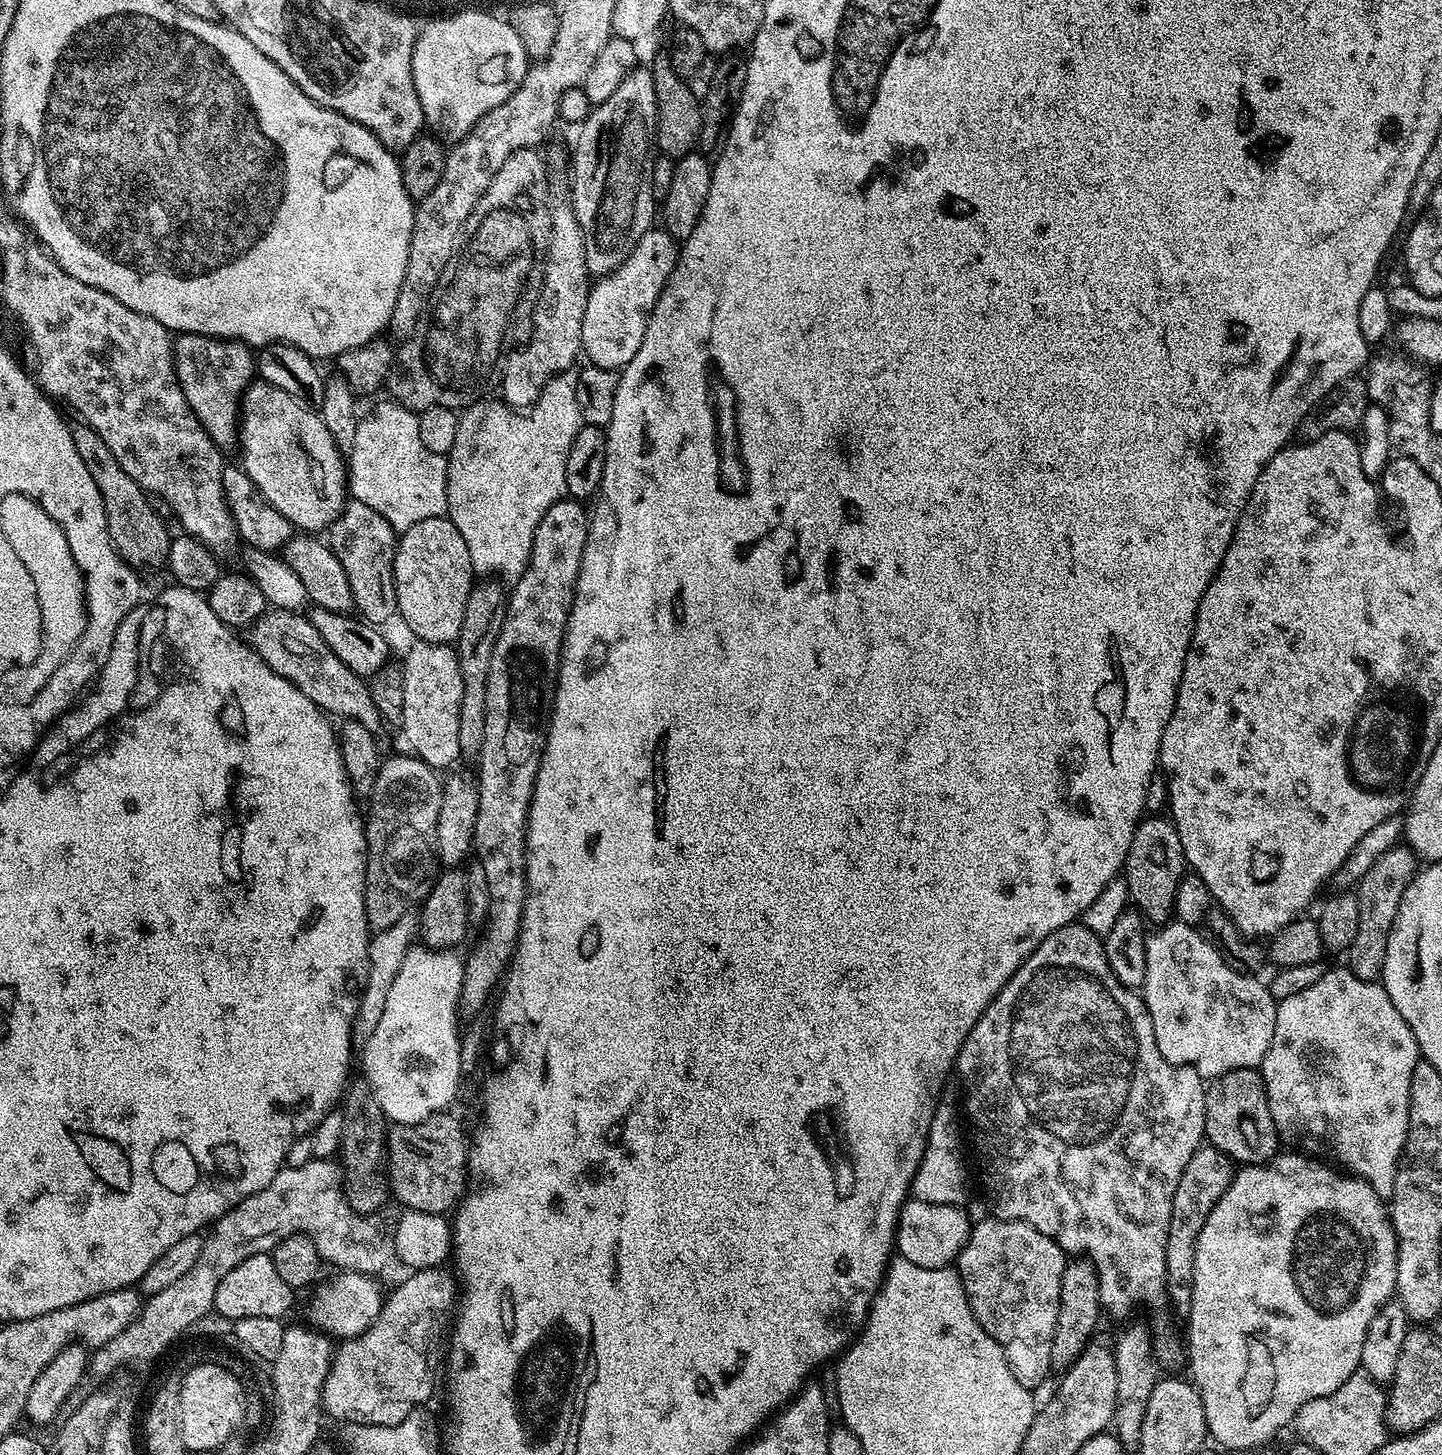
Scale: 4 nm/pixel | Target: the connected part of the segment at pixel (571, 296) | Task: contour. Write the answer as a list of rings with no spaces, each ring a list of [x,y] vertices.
[[[567,203],[555,205],[552,230],[548,238],[544,266],[544,285],[535,297],[536,309],[532,312],[532,341],[525,348],[503,357],[503,403],[513,410],[528,410],[535,404],[542,390],[555,376],[573,367],[576,355],[582,349],[582,314],[586,302],[590,277],[586,266],[586,242],[578,218]]]

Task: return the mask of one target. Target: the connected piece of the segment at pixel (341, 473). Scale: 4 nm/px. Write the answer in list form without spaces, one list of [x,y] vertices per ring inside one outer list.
[[[262,379],[245,388],[242,399],[240,401],[240,413],[238,416],[238,449],[244,455],[242,467],[244,473],[254,482],[254,486],[266,498],[266,502],[270,502],[270,506],[274,506],[274,510],[278,510],[278,514],[282,514],[282,518],[286,518],[292,524],[293,529],[299,530],[304,534],[320,534],[325,531],[331,524],[340,517],[346,503],[346,462],[342,457],[339,448],[336,447],[334,438],[330,438],[330,430],[326,430],[326,426],[322,422],[322,418],[311,408],[302,407],[294,398],[290,398],[290,394],[286,394],[286,390],[278,390],[278,386],[267,384]]]

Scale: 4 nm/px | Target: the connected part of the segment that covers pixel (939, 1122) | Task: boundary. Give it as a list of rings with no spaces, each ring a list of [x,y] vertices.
[[[944,1102],[937,1103],[936,1109],[932,1111],[932,1121],[930,1122],[930,1130],[928,1131],[928,1141],[926,1142],[926,1146],[924,1147],[924,1153],[922,1154],[922,1158],[920,1159],[920,1165],[918,1166],[918,1170],[914,1174],[914,1178],[912,1179],[912,1187],[910,1189],[911,1195],[915,1197],[917,1200],[921,1200],[922,1202],[928,1203],[938,1203],[938,1204],[952,1204],[952,1205],[963,1205],[963,1200],[968,1196],[968,1168],[964,1165],[964,1144],[960,1141],[960,1120],[962,1124],[962,1116],[959,1112],[956,1113],[956,1108],[952,1104],[944,1104]]]

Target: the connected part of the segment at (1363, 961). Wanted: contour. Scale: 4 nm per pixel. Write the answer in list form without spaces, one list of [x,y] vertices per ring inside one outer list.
[[[1398,844],[1385,852],[1361,878],[1354,895],[1358,902],[1358,930],[1354,942],[1346,949],[1346,967],[1358,978],[1379,981],[1383,975],[1386,947],[1389,946],[1390,930],[1401,905],[1402,894],[1418,871],[1418,858],[1411,848]]]

